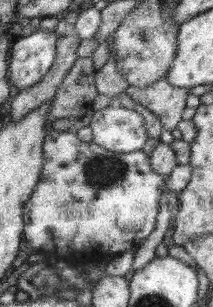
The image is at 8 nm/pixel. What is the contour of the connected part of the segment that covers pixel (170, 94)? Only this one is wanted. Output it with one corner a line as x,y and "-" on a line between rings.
162,78
146,87
129,86
125,94
150,109
160,119
164,130
172,131
182,120
182,112
187,107
186,99
191,91
190,88
174,87

